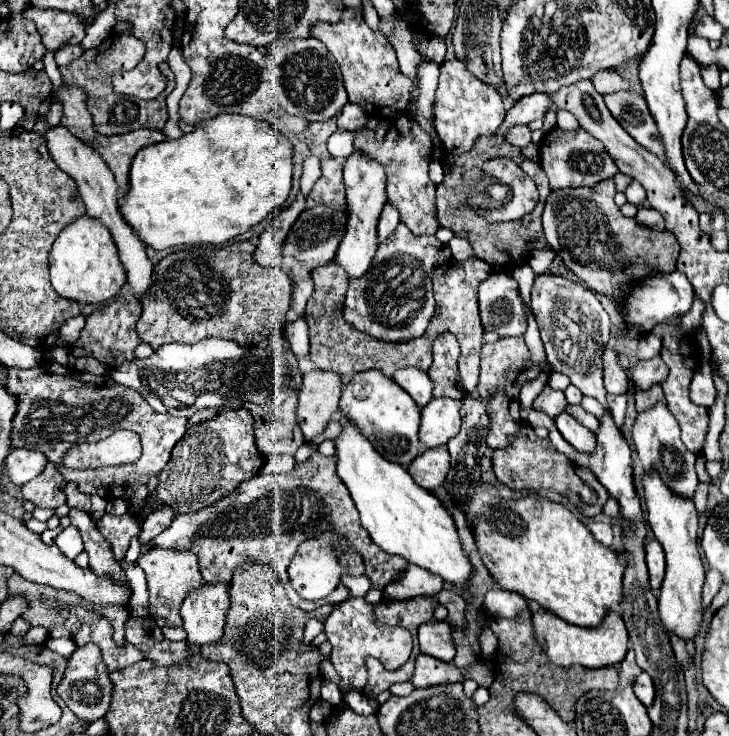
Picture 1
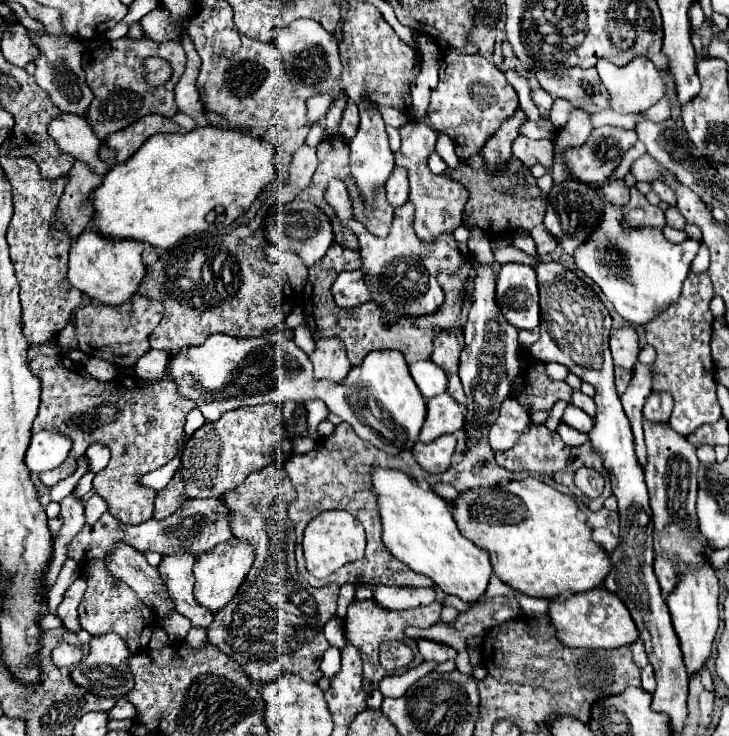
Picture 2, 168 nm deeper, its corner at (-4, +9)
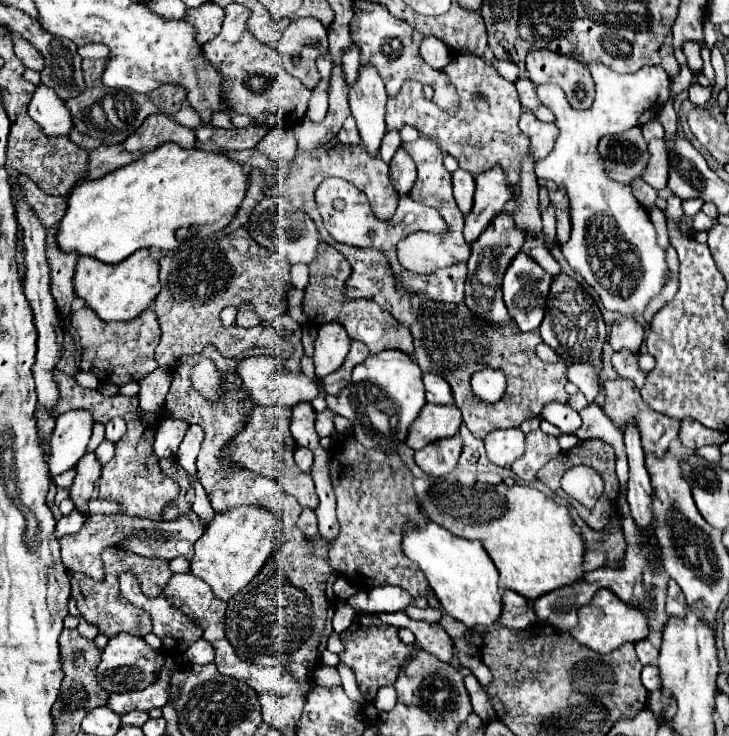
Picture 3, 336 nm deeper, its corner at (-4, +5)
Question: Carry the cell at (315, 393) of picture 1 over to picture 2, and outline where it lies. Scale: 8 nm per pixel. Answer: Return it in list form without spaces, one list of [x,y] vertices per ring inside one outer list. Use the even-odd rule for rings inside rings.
[[[339,339],[317,341],[311,363],[315,379],[329,379],[333,383],[341,383],[351,371],[351,363],[345,355],[345,345],[341,345]]]

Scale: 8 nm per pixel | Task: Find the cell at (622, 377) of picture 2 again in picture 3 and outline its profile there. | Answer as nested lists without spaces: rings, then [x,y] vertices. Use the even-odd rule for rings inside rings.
[[[615,351],[613,357],[611,357],[611,363],[617,371],[619,377],[623,379],[631,379],[635,381],[637,389],[641,389],[645,385],[645,377],[647,373],[639,369],[639,353],[633,353],[633,351]]]

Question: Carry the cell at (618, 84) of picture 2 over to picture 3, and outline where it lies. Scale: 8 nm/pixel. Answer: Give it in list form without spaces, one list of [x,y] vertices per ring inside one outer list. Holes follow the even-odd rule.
[[[593,61],[593,63],[583,63],[583,65],[591,73],[591,77],[595,81],[595,89],[597,89],[593,105],[585,111],[571,109],[563,91],[559,87],[555,87],[553,83],[543,83],[543,85],[535,87],[535,93],[541,99],[541,103],[553,111],[555,125],[559,129],[559,139],[557,139],[553,151],[535,165],[535,173],[539,179],[551,179],[557,185],[563,185],[567,189],[569,215],[571,215],[571,239],[561,247],[567,263],[577,273],[581,273],[581,277],[597,291],[605,309],[617,311],[621,315],[627,315],[627,317],[641,321],[647,303],[665,285],[665,271],[667,271],[665,251],[661,251],[661,247],[657,247],[655,227],[651,225],[649,213],[633,197],[631,187],[621,185],[617,181],[611,181],[605,175],[603,159],[597,153],[597,143],[607,133],[627,131],[631,127],[641,127],[641,125],[649,123],[651,119],[655,119],[659,115],[661,107],[665,105],[665,101],[669,99],[669,83],[671,81],[669,81],[669,75],[665,71],[661,71],[661,67],[641,67],[637,73],[621,75],[621,73],[615,73],[613,69],[605,67],[603,63]]]

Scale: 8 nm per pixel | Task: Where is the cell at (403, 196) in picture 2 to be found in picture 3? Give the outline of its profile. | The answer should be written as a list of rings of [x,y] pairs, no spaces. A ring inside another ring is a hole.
[[[403,145],[393,155],[393,161],[389,163],[389,171],[391,171],[391,183],[397,189],[397,193],[407,195],[415,183],[415,163]]]

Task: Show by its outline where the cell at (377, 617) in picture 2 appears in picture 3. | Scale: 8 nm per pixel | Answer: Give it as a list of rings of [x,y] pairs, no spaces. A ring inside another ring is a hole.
[[[357,615],[355,621],[351,623],[351,627],[347,627],[339,637],[345,645],[339,659],[343,659],[343,663],[355,673],[357,685],[367,701],[375,699],[379,687],[393,685],[403,659],[407,659],[413,651],[413,647],[401,643],[395,627],[381,623],[375,615]]]

